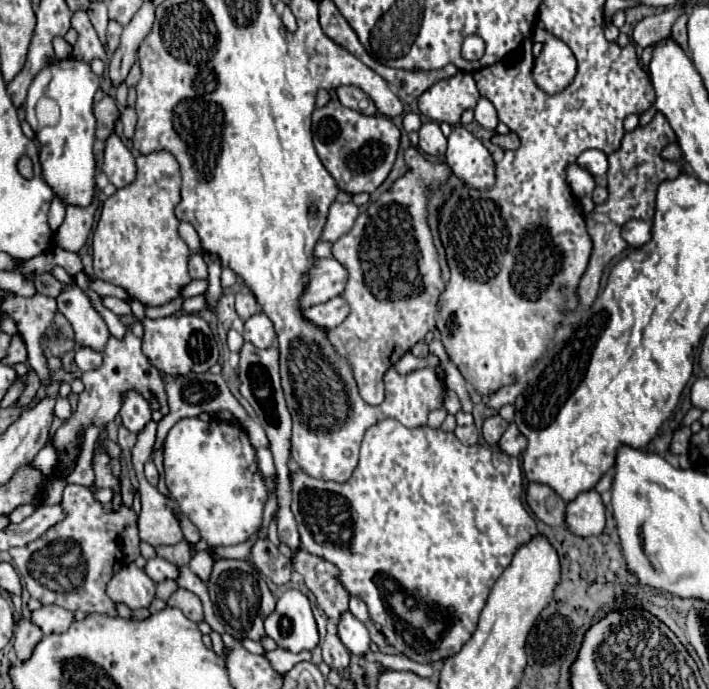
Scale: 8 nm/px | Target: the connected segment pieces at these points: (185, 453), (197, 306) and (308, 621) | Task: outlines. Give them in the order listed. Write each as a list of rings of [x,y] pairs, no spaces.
[[[187,417],[175,423],[167,433],[163,445],[163,465],[171,497],[179,505],[179,511],[193,521],[201,533],[201,539],[207,541],[211,549],[219,545],[243,543],[261,527],[263,507],[269,499],[269,493],[257,465],[255,447],[251,445],[243,427],[227,421],[201,421],[199,417]]]
[[[199,295],[199,297],[191,297],[191,299],[183,299],[183,305],[181,305],[181,311],[185,313],[197,313],[205,309],[205,297]]]
[[[297,589],[285,591],[275,611],[265,617],[265,633],[291,653],[311,651],[319,643],[319,635],[309,599]]]

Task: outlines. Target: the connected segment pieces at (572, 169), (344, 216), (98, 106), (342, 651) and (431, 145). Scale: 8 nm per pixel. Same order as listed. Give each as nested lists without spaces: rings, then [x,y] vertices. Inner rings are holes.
[[[571,163],[567,167],[567,173],[565,175],[567,175],[567,183],[569,183],[571,191],[577,197],[589,197],[593,193],[593,189],[595,189],[593,177],[585,169],[581,169],[577,163]]]
[[[335,201],[331,205],[331,209],[329,209],[327,225],[323,229],[321,239],[335,243],[341,235],[345,235],[353,227],[357,215],[359,215],[359,207],[355,203],[339,203],[339,201]]]
[[[105,95],[99,103],[95,103],[93,113],[95,113],[95,119],[97,119],[97,139],[105,141],[113,133],[115,121],[119,119],[119,109],[115,105],[115,99]]]
[[[327,634],[320,645],[322,659],[331,669],[337,669],[339,673],[347,671],[347,649],[336,634]]]
[[[431,121],[419,129],[419,149],[425,151],[427,155],[433,155],[433,157],[441,157],[445,153],[447,139],[443,137],[439,123]]]

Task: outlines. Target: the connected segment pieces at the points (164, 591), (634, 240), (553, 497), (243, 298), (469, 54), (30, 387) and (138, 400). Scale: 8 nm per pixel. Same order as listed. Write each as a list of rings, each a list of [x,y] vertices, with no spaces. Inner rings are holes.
[[[164,580],[156,585],[156,598],[167,601],[169,597],[178,589],[175,580]]]
[[[631,219],[623,225],[623,239],[631,245],[631,247],[639,247],[645,245],[647,241],[651,241],[651,225],[647,221],[639,221],[639,219]]]
[[[531,483],[527,489],[527,503],[541,521],[547,521],[547,525],[565,523],[565,501],[549,485]]]
[[[237,293],[235,297],[237,297],[235,299],[235,311],[243,321],[247,321],[251,315],[257,313],[257,303],[255,303],[253,293]]]
[[[478,35],[466,37],[462,44],[461,55],[470,61],[479,60],[485,52],[485,43]]]
[[[29,369],[27,371],[27,375],[19,375],[17,377],[17,381],[25,381],[25,387],[23,387],[23,391],[21,391],[21,395],[19,395],[19,399],[15,401],[15,407],[27,407],[33,399],[35,399],[35,395],[37,395],[37,389],[41,387],[41,383],[39,383],[39,377],[37,377],[37,373],[33,371],[33,369]]]
[[[135,391],[123,393],[123,405],[119,415],[123,419],[123,425],[133,433],[139,433],[145,427],[145,423],[151,421],[151,409],[147,399]]]

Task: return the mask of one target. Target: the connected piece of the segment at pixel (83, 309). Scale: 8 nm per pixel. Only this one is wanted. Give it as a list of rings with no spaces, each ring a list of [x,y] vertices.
[[[67,285],[57,295],[59,311],[69,319],[75,331],[75,339],[81,347],[89,347],[95,351],[103,351],[109,341],[109,329],[103,317],[93,309],[89,297],[77,287]]]

